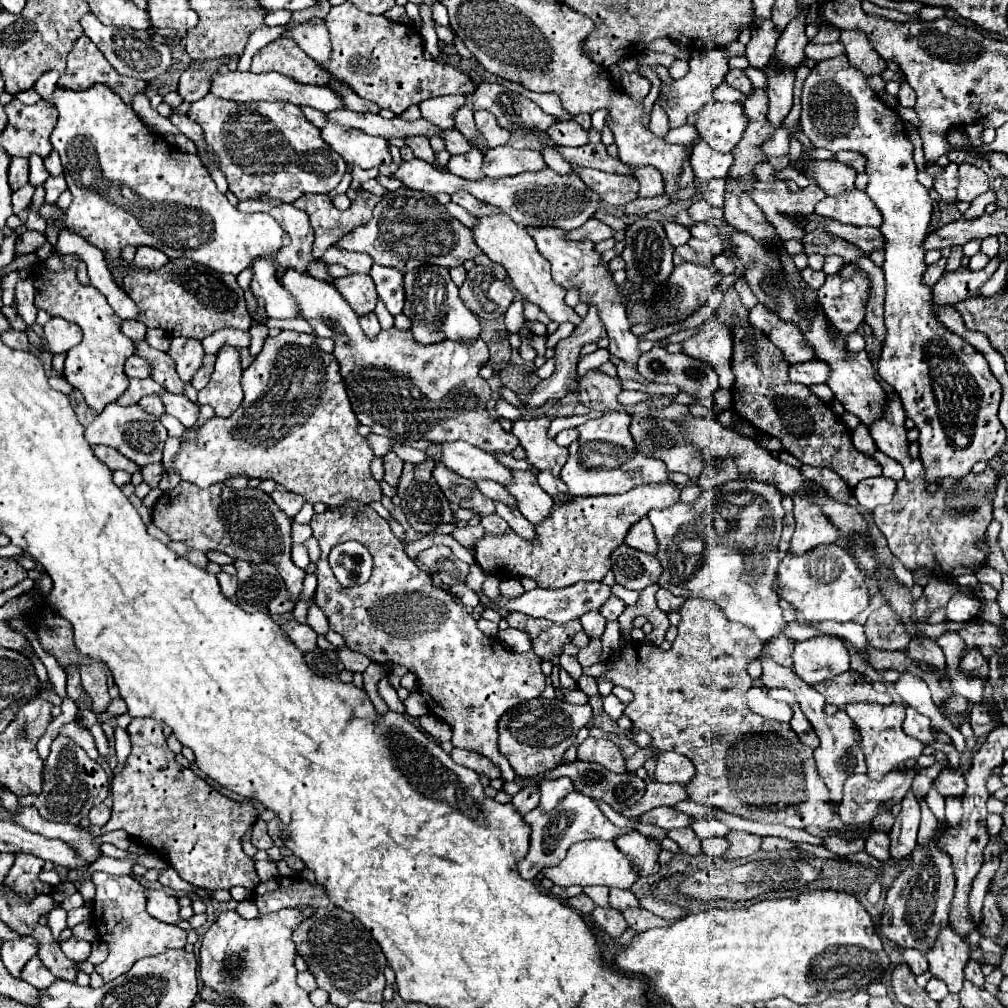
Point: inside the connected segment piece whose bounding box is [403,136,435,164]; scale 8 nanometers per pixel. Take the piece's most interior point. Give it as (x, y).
(419, 144)

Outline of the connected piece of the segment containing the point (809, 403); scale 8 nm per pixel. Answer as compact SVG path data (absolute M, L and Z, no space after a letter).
M735 320L733 324L733 372L737 380L731 392L737 416L753 428L779 438L783 450L799 458L803 464L835 470L849 488L859 484L859 480L879 476L879 464L853 446L851 430L847 430L845 422L831 412L831 406L811 394L807 386L789 380L789 362L783 358L779 348L775 348L771 340L751 324L741 320Z

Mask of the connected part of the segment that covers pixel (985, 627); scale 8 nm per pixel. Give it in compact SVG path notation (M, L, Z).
M969 622L967 628L963 628L959 634L965 640L965 652L969 652L971 648L979 648L979 652L985 658L989 658L993 652L997 652L1003 646L999 624Z

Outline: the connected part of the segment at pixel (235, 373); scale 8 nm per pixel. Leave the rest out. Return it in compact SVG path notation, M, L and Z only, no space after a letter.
M225 346L217 354L215 372L209 384L199 392L197 402L207 404L215 410L215 416L229 418L243 400L241 390L241 364L239 364L239 350L233 346Z

